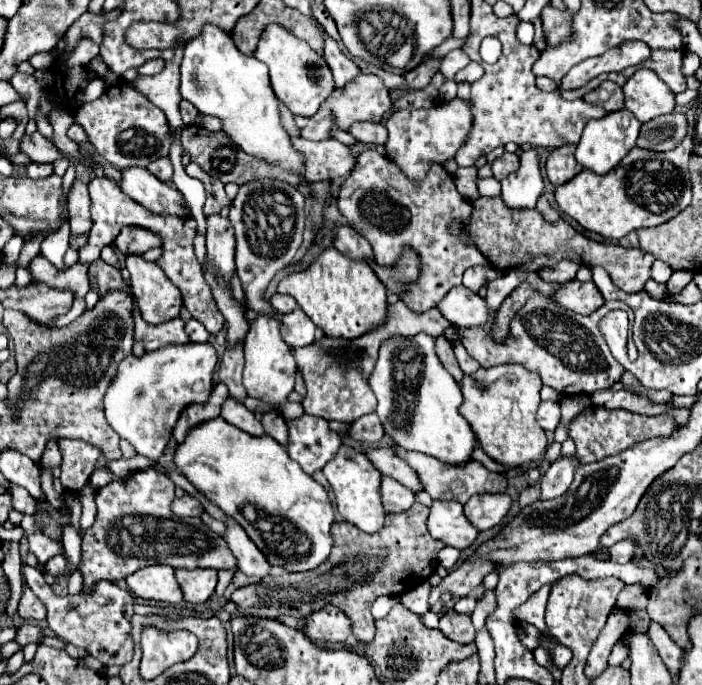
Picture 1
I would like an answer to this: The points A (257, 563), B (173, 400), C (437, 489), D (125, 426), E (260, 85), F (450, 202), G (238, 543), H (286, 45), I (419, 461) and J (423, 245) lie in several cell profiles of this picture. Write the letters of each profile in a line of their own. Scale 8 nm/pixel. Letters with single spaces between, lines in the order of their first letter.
A G
B D
C I
E
F J
H

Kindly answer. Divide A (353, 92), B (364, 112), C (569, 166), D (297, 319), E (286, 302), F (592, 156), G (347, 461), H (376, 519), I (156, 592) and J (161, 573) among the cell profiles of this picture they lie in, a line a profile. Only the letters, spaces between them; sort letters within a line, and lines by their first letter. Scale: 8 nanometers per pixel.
A B
C
D
E
F
G H
I J

